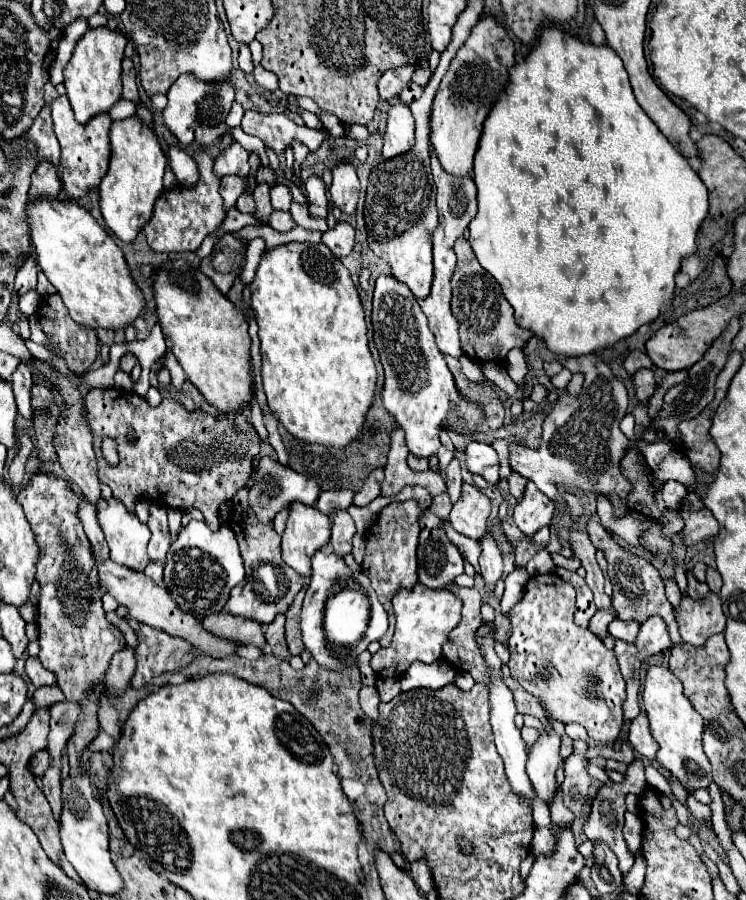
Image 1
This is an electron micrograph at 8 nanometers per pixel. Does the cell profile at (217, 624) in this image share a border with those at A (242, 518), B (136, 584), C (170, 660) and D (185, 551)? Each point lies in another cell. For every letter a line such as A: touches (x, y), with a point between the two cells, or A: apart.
A: touches (244, 617)
B: touches (218, 635)
C: apart
D: touches (212, 613)

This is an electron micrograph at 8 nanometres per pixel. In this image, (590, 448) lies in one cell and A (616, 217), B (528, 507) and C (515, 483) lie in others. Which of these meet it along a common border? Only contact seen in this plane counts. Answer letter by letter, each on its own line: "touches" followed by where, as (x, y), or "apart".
A: touches (577, 355)
B: touches (536, 485)
C: touches (522, 475)

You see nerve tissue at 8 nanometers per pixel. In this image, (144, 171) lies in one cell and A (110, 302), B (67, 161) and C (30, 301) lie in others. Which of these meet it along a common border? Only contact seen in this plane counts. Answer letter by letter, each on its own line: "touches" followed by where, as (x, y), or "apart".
A: touches (114, 236)
B: touches (109, 155)
C: apart

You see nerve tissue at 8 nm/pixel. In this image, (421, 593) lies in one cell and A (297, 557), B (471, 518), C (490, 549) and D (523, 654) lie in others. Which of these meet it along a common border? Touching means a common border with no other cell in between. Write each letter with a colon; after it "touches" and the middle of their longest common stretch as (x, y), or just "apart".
A: apart
B: apart
C: apart
D: apart

